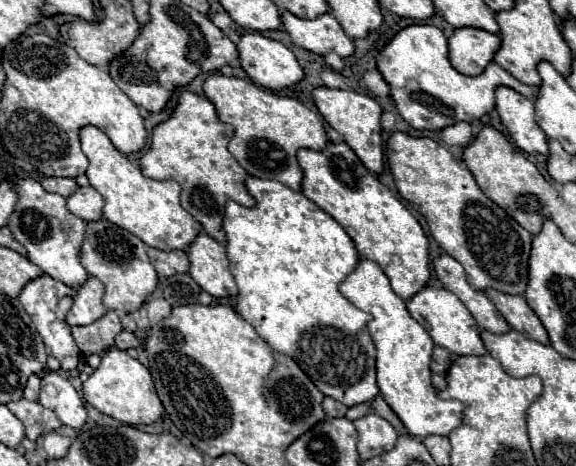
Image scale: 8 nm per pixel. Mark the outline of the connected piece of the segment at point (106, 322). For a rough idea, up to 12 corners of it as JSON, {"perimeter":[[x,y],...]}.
{"perimeter":[[114,311],[102,319],[72,327],[84,355],[114,345],[122,323]]}

